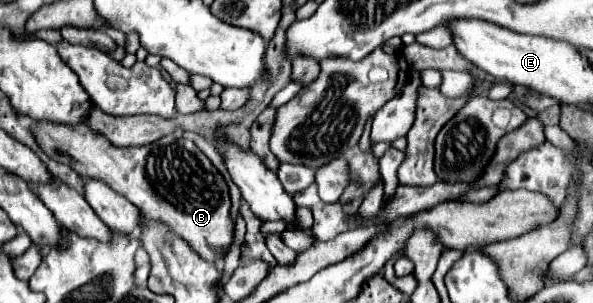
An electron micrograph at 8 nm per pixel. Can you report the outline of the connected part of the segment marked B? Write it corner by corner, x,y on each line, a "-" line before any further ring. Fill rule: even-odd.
35,124
35,136
41,140
47,156
71,166
81,178
105,182
111,190
135,204
147,220
163,222
203,260
217,262
229,252
235,238
229,186
191,140
169,134
147,146
117,148
105,136
93,136
85,126
57,128
57,124

